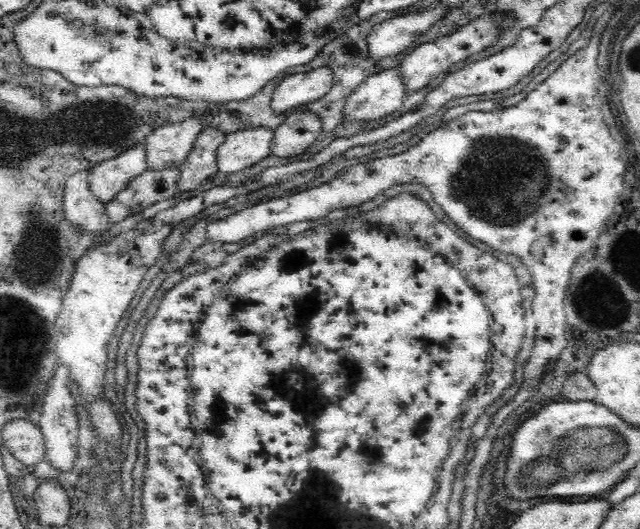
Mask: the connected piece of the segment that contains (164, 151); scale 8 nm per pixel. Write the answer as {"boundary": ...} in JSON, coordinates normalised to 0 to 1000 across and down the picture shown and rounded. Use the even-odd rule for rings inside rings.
{"boundary":[[[294,221],[284,231],[255,234],[227,257],[228,319],[255,319],[281,314],[303,276],[306,257],[322,244],[309,221]]]}

